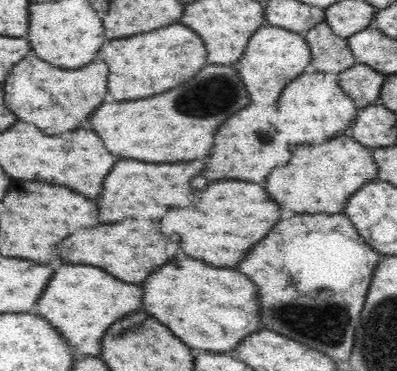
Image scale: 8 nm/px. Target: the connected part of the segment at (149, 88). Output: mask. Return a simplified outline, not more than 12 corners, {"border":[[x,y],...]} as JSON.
{"border":[[173,23],[108,39],[109,94],[149,98],[207,64],[193,29]]}

